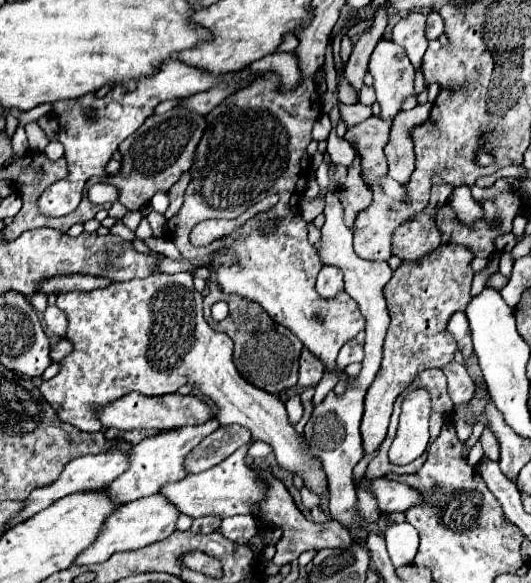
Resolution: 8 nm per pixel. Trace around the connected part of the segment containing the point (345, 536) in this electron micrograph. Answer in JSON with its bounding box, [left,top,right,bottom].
[255,467,355,567]

